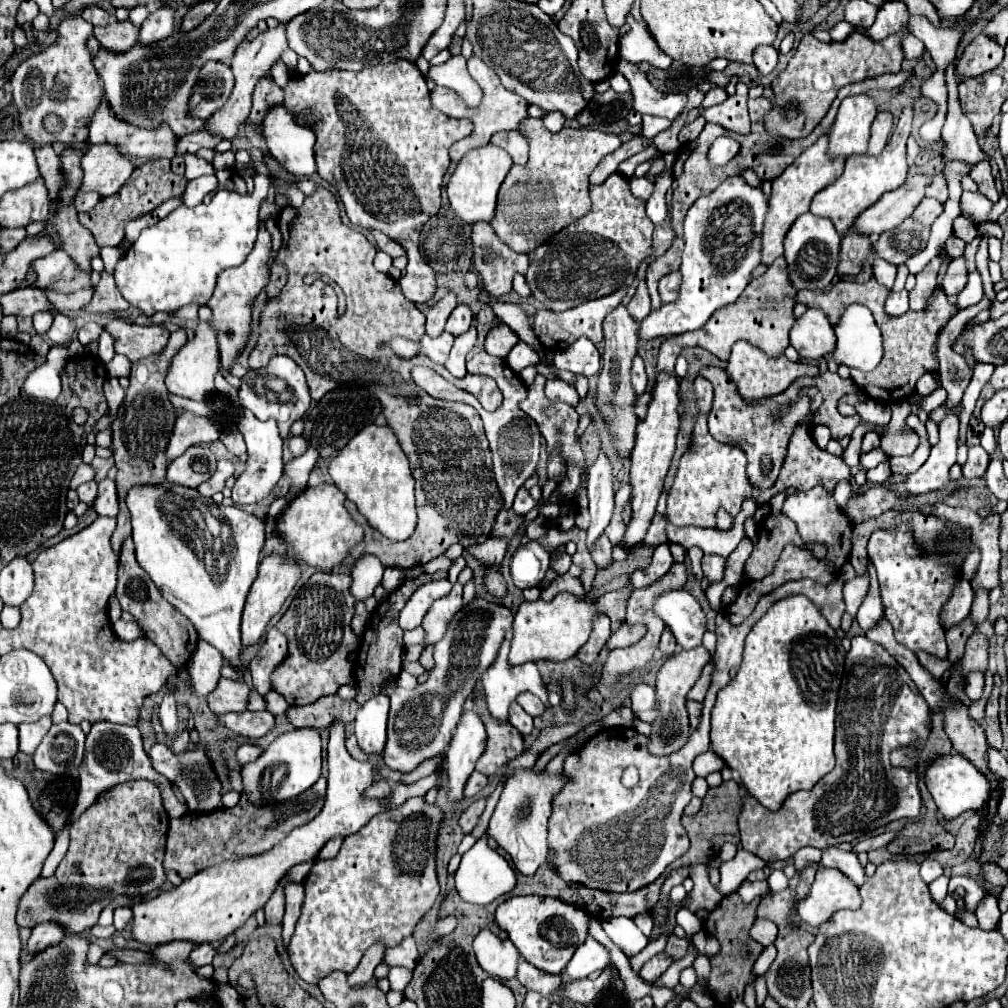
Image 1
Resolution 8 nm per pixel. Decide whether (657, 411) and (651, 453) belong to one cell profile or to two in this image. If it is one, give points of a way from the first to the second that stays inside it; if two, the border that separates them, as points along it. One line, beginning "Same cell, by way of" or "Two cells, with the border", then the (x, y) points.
Same cell, by way of (654, 432)

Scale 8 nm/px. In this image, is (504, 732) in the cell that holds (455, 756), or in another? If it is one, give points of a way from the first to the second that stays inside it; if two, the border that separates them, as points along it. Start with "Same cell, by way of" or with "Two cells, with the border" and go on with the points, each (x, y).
Two cells, with the border (475, 770), (476, 761), (482, 756), (487, 745), (487, 731), (481, 714), (478, 713), (476, 707)

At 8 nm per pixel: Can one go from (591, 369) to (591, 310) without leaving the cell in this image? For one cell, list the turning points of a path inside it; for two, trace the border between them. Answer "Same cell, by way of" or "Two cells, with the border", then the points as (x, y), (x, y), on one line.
Two cells, with the border (554, 352), (561, 348), (566, 348), (581, 336), (588, 337), (588, 339), (594, 342), (594, 345), (600, 347)

